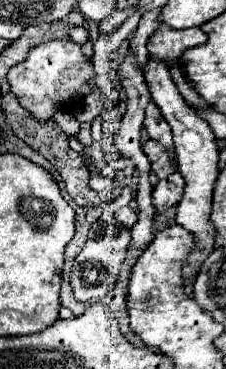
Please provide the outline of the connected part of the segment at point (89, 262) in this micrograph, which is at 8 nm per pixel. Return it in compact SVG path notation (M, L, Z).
M97 220L91 230L89 238L79 252L79 256L73 260L73 268L69 274L69 282L73 286L73 296L79 302L99 302L105 298L105 294L115 286L121 264L127 256L127 246L131 242L129 228L123 224L107 224L103 220Z

